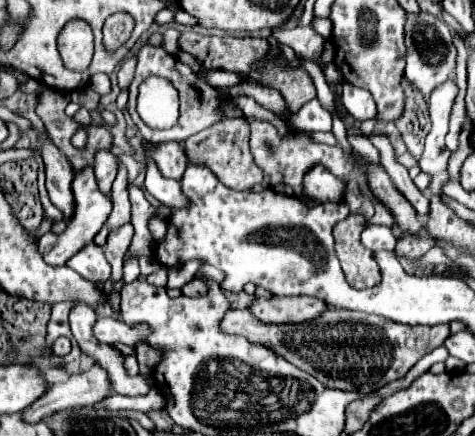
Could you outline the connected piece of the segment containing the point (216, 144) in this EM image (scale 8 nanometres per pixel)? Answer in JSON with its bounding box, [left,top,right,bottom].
[186,119,264,191]

